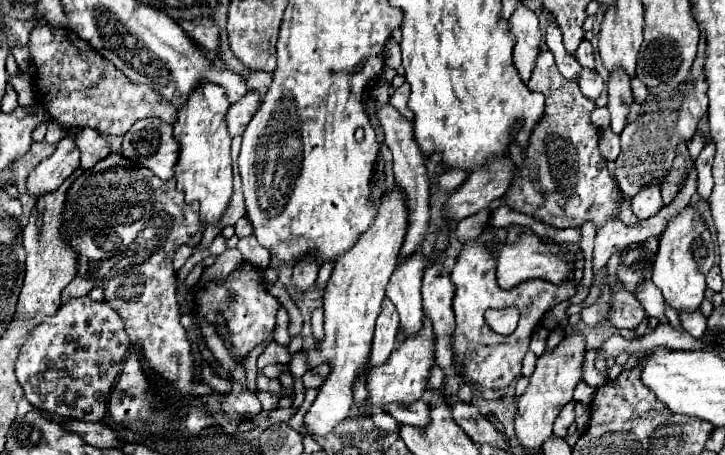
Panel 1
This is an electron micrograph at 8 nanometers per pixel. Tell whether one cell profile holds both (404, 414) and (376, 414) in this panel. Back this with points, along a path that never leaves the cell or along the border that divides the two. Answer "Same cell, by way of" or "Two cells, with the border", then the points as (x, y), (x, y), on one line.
Two cells, with the border (383, 409), (383, 411), (388, 412), (388, 414), (390, 414), (390, 416), (393, 416), (401, 425)

